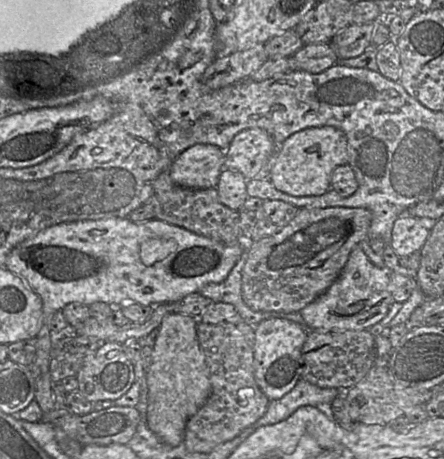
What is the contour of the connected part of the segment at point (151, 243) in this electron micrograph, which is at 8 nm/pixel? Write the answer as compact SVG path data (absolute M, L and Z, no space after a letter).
M128 217L108 218L62 223L48 227L17 245L8 255L4 267L20 277L30 289L39 295L43 304L44 316L51 316L54 312L62 310L70 303L80 303L88 306L95 302L104 302L111 306L119 307L126 303L138 303L152 306L173 303L190 293L199 292L200 288L208 283L220 283L225 280L243 252L244 246L241 243L226 245L161 220L151 219L146 222L133 222L129 220Z

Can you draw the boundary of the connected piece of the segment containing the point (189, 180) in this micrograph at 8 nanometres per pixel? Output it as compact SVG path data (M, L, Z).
M197 144L172 162L168 173L173 182L188 189L216 188L225 168L225 150L211 144Z

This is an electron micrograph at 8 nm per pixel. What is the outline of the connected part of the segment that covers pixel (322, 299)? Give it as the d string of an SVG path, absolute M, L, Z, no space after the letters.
M357 245L339 277L316 300L299 312L308 331L368 330L382 320L395 302L391 293L390 270L375 266Z

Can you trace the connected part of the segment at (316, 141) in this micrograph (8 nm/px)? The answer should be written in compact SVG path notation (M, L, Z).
M331 126L307 128L292 134L277 147L270 165L270 181L277 190L291 196L320 196L331 188L333 171L348 164L348 160L343 131Z

